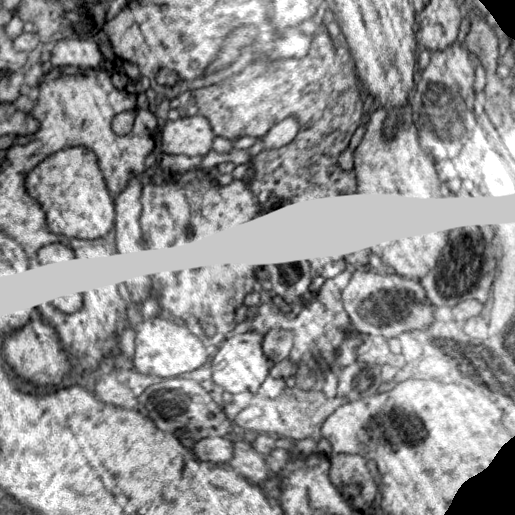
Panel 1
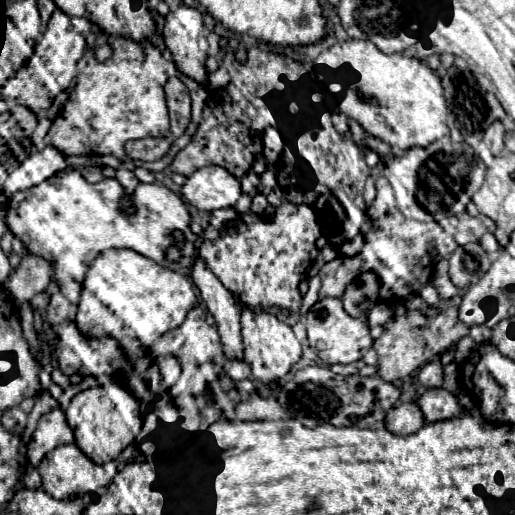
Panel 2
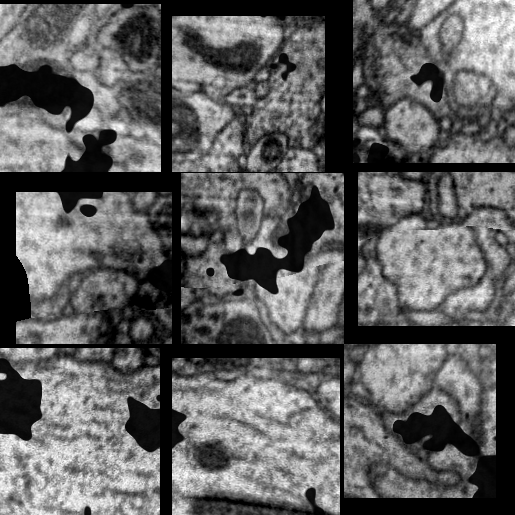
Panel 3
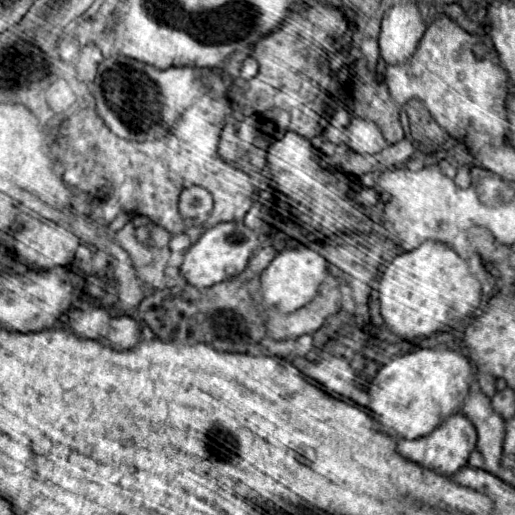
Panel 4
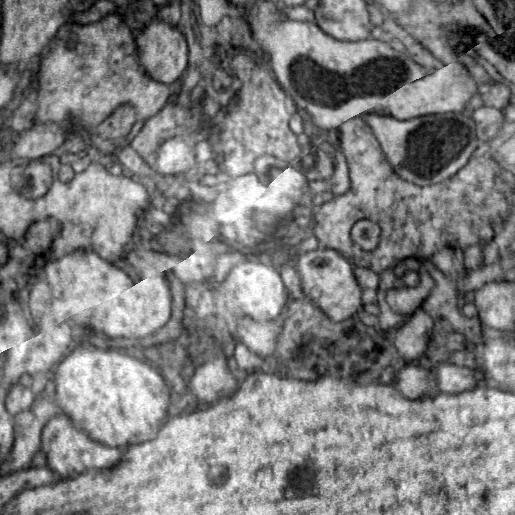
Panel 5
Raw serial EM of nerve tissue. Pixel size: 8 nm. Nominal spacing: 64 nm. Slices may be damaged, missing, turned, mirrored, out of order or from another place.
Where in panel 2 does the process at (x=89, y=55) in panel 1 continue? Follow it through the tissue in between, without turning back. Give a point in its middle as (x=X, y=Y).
(x=42, y=166)

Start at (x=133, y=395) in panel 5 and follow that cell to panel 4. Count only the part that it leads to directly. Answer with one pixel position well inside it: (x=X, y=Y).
(x=413, y=394)

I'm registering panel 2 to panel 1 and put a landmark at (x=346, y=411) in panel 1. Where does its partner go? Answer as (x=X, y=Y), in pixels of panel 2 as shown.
(x=474, y=292)

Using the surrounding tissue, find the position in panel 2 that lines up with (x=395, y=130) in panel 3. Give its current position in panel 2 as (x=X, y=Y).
(x=231, y=194)

